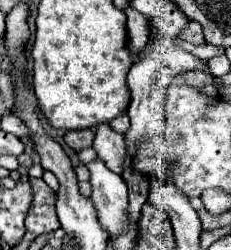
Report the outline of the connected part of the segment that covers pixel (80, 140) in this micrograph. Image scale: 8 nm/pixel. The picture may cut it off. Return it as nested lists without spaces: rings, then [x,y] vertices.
[[[93,128],[73,130],[73,132],[67,132],[67,134],[65,134],[65,142],[67,142],[67,146],[71,146],[73,150],[81,150],[81,148],[91,146],[93,138],[95,138],[95,130],[93,130]]]

